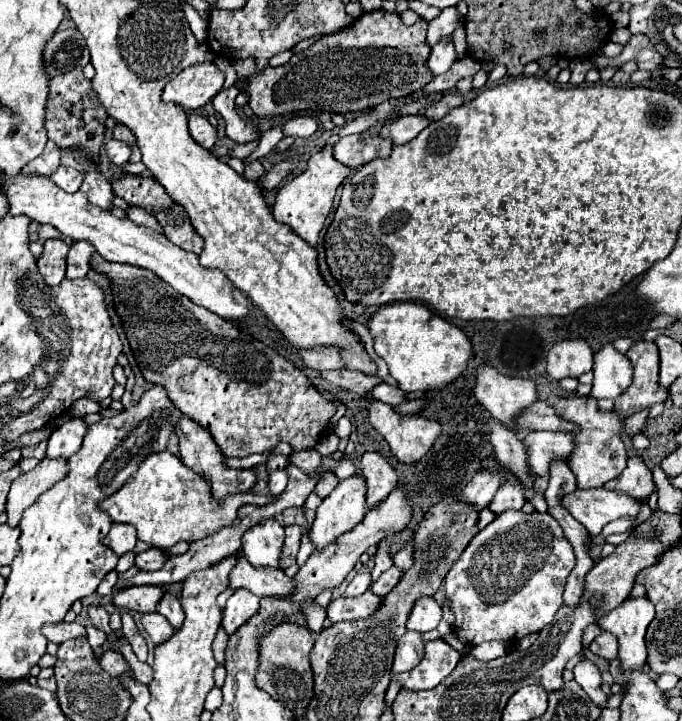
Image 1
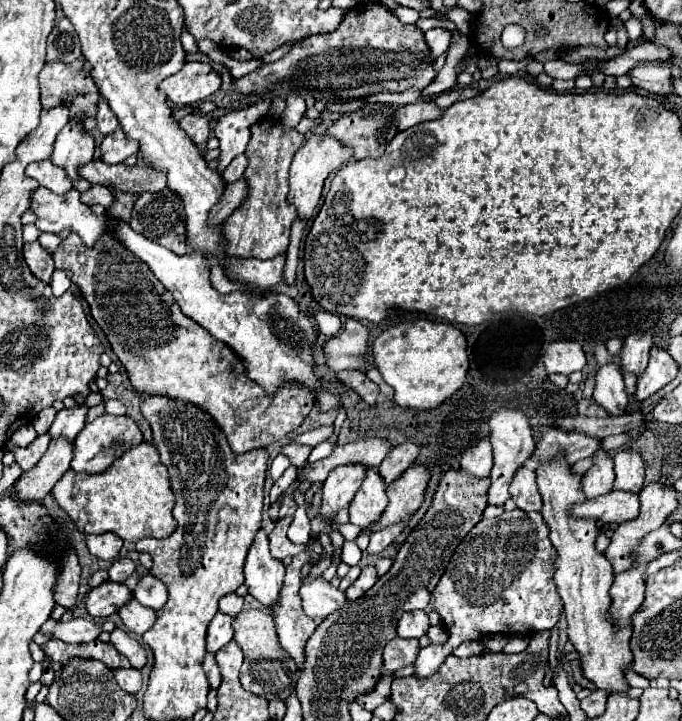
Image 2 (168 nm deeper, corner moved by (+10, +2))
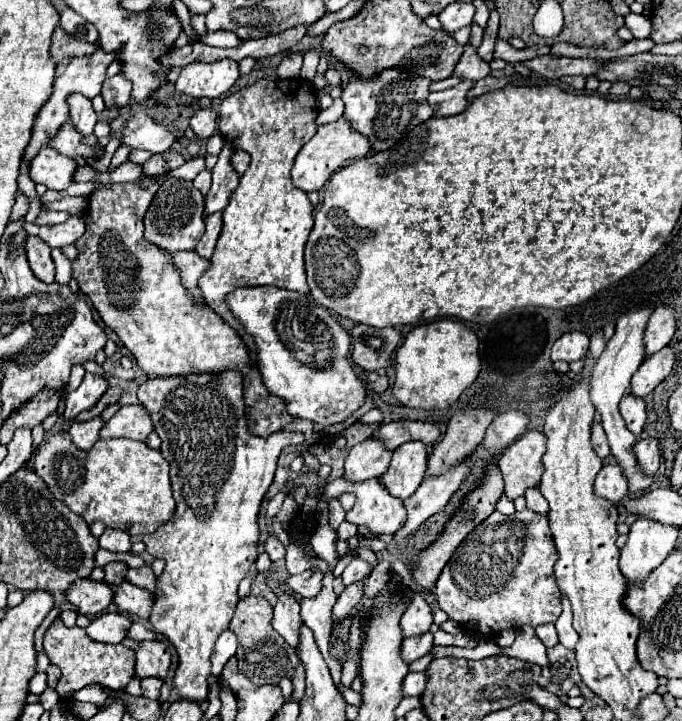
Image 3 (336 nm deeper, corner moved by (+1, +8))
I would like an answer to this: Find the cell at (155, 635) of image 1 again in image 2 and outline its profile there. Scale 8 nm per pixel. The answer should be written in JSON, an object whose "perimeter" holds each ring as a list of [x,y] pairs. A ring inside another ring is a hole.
{"perimeter":[[[136,599],[122,605],[118,609],[118,615],[120,615],[122,623],[138,635],[144,635],[144,631],[148,631],[154,625],[154,619],[156,619],[156,611],[150,609],[150,607],[140,605]]]}

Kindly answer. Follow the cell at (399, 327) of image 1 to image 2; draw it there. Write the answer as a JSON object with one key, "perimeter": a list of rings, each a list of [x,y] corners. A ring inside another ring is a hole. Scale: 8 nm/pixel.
{"perimeter":[[[425,317],[396,321],[378,335],[372,351],[378,371],[394,389],[394,403],[404,409],[436,409],[466,381],[466,339],[450,323]]]}

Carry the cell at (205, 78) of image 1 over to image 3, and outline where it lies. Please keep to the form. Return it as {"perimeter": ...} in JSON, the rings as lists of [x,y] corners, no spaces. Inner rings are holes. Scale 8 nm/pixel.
{"perimeter":[[[221,59],[215,63],[189,63],[181,69],[179,79],[175,81],[177,93],[201,99],[215,99],[229,91],[233,83],[239,79],[237,63],[231,59]]]}

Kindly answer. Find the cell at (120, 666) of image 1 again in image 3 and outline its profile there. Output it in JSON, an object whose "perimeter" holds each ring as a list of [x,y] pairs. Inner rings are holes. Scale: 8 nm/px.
{"perimeter":[[[143,677],[141,679],[141,691],[145,697],[149,699],[157,699],[159,697],[159,689],[161,689],[163,681],[157,679],[157,677]]]}

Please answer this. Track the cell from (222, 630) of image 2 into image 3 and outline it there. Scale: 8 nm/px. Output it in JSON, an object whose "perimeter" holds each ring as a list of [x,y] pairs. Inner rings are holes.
{"perimeter":[[[225,629],[219,635],[219,639],[215,641],[215,649],[213,649],[213,655],[211,655],[211,663],[213,663],[211,673],[215,677],[221,675],[223,665],[227,663],[227,659],[231,655],[235,655],[235,649],[237,649],[237,637],[235,637],[235,633],[231,633],[231,629]]]}

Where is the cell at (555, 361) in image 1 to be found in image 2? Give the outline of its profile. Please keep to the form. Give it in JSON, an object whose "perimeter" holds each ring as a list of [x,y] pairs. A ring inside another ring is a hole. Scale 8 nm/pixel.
{"perimeter":[[[554,341],[544,353],[544,365],[548,373],[570,375],[586,365],[586,355],[576,341]]]}

